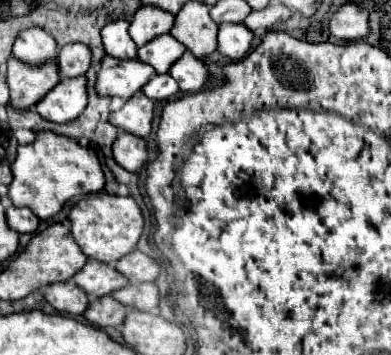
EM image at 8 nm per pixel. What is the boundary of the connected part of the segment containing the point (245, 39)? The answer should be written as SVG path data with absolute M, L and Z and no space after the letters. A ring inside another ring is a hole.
M220 25L218 29L218 51L232 61L240 61L252 47L254 33L246 25Z

